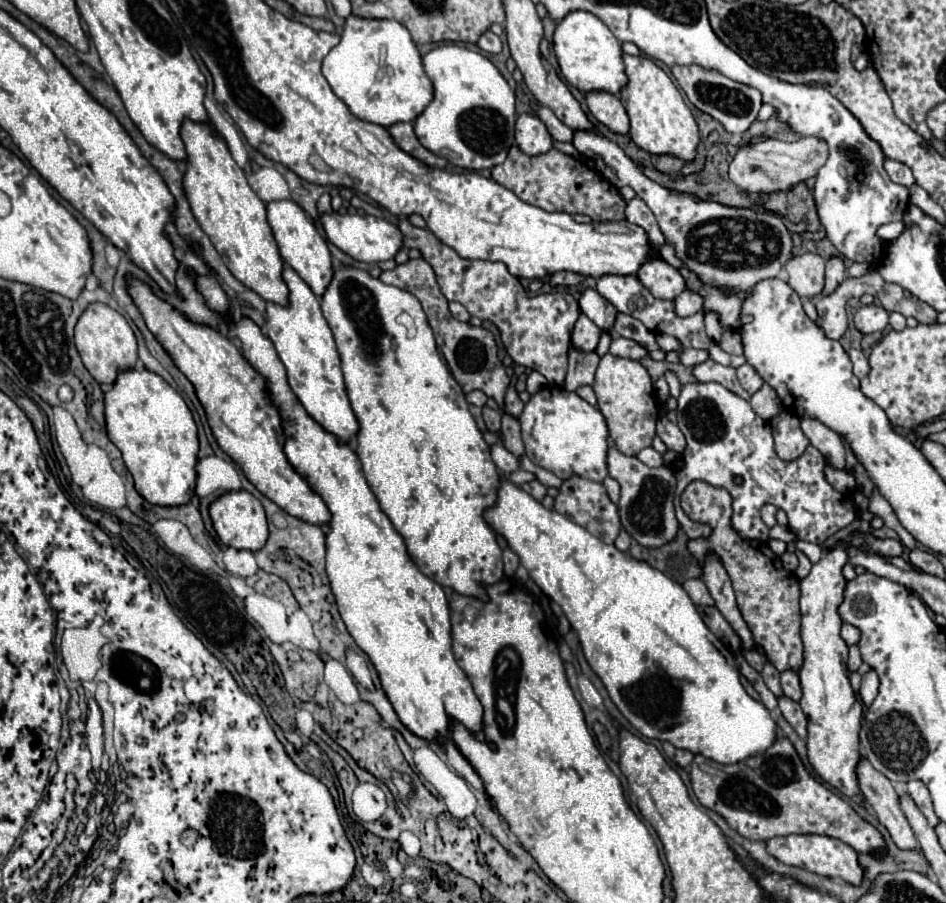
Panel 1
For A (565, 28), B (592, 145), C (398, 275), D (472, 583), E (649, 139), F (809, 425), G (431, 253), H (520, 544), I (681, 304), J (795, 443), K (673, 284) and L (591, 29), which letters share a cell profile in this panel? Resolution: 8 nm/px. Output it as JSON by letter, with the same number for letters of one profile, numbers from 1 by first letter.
{"A":1,"B":2,"C":3,"D":4,"E":5,"F":6,"G":7,"H":8,"I":9,"J":10,"K":11,"L":1}

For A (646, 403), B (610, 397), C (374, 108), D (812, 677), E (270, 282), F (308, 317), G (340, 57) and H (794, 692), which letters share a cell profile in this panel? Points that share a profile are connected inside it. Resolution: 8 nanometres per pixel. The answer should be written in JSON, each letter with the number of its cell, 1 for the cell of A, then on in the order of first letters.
{"A":1,"B":1,"C":2,"D":3,"E":4,"F":5,"G":2,"H":6}

